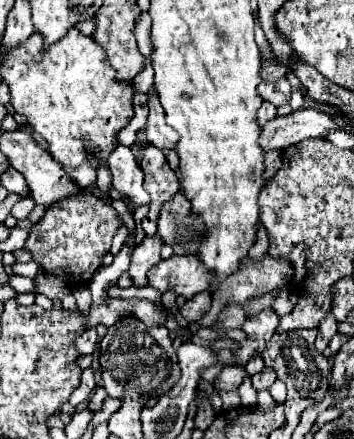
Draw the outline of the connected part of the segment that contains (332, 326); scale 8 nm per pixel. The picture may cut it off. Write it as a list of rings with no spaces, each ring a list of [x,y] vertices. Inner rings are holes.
[[[327,315],[321,325],[319,325],[319,335],[315,339],[315,345],[317,345],[317,351],[323,353],[331,341],[331,337],[337,333],[337,319],[333,315]]]

